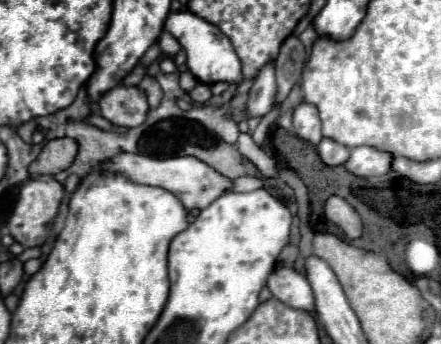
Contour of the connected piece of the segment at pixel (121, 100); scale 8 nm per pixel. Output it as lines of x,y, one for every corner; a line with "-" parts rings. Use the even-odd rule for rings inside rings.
114,87
96,103
96,111
116,127
138,127
146,119
148,101
138,87

